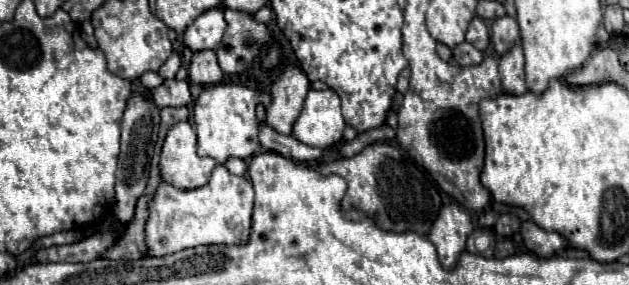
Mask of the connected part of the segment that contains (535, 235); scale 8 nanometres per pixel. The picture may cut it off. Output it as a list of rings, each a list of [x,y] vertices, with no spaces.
[[[525,221],[521,225],[521,235],[525,239],[525,245],[529,251],[533,251],[535,255],[541,257],[549,257],[551,253],[557,253],[561,249],[569,249],[569,243],[565,237],[561,237],[555,231],[545,231],[541,227],[537,227],[533,221]]]

